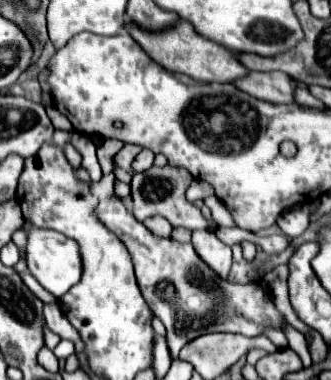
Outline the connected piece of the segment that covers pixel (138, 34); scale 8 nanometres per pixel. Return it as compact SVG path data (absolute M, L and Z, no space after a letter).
M127 21L125 25L131 33L131 37L165 69L169 71L177 71L177 73L185 73L197 81L219 81L219 83L235 83L237 79L243 79L245 75L249 75L249 71L245 69L245 65L239 61L239 57L235 53L231 53L229 49L225 49L223 45L217 45L215 41L199 35L195 31L195 27L189 21L179 21L173 29L167 29L163 33L147 33L141 31L139 27L135 27L133 23Z

